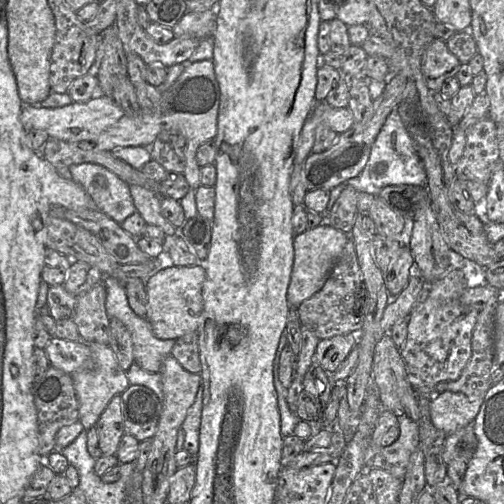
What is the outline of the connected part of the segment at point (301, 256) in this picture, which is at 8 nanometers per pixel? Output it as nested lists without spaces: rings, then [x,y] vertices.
[[[323,223],[295,235],[294,264],[287,291],[291,308],[299,307],[323,287],[349,238],[350,234]]]

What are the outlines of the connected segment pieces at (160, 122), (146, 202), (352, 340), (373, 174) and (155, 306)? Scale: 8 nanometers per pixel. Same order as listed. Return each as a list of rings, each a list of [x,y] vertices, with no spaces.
[[[212,60],[188,62],[177,80],[165,91],[154,109],[128,112],[109,96],[97,93],[86,102],[72,102],[57,108],[41,105],[24,105],[21,121],[26,129],[41,129],[50,137],[67,142],[87,143],[101,151],[112,151],[121,147],[153,144],[163,131],[177,130],[186,139],[184,147],[184,176],[192,189],[201,185],[201,167],[197,162],[198,148],[217,135],[221,90]]]
[[[130,185],[131,195],[137,209],[147,224],[160,227],[167,236],[177,233],[176,227],[162,214],[162,197],[159,193],[138,185]]]
[[[349,333],[320,340],[313,357],[325,371],[333,372],[357,345],[358,333]]]
[[[396,109],[391,111],[379,131],[359,180],[361,191],[364,192],[379,191],[389,185],[426,186],[427,174],[424,164]]]
[[[201,262],[186,266],[159,267],[146,279],[146,320],[157,338],[176,340],[198,330],[204,310],[202,287],[205,279],[206,271]]]

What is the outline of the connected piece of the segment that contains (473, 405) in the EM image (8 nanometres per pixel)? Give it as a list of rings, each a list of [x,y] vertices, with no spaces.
[[[452,391],[436,393],[430,402],[431,422],[446,435],[473,425],[484,398]]]

